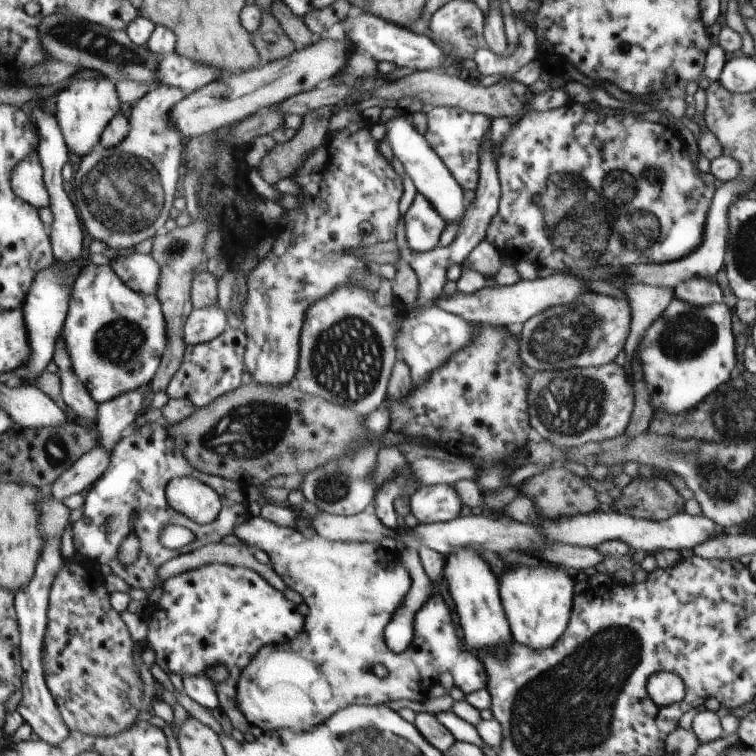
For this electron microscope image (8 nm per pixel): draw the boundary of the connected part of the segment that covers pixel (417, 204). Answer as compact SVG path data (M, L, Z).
M416 192L404 218L406 245L417 252L435 248L443 226L442 216L420 192Z

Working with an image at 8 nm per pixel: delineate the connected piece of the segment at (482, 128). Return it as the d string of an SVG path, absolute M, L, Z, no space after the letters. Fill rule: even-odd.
M433 107L425 112L427 117L426 141L434 149L447 170L458 181L462 190L475 190L478 186L480 176L477 176L477 148L479 142L483 140L485 132L488 132L490 125L493 124L487 115L471 113L461 110L458 107Z

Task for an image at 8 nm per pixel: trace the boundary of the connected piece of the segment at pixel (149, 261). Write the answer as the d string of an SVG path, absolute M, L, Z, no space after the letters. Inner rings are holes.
M131 253L127 256L117 256L109 265L134 291L150 295L158 293L162 267L151 254Z

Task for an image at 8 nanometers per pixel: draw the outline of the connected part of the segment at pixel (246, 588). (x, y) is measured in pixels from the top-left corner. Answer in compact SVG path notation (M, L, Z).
M209 563L201 568L184 572L171 577L162 586L162 593L155 601L155 605L149 605L141 616L149 624L150 632L146 645L155 652L155 663L166 674L179 674L182 678L188 676L213 675L219 665L227 665L230 677L218 684L216 691L221 698L221 706L231 716L231 722L241 733L249 732L252 724L250 720L238 709L238 686L242 672L250 665L255 654L267 646L267 644L281 644L287 640L293 640L303 628L305 618L294 604L277 590L271 583L263 578L262 574L247 567L226 565L223 563Z

